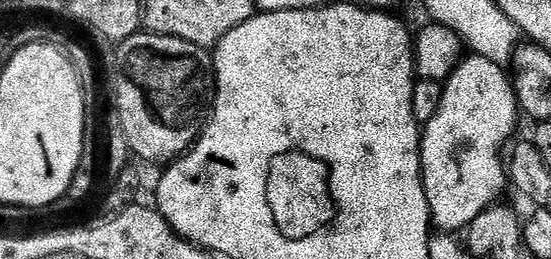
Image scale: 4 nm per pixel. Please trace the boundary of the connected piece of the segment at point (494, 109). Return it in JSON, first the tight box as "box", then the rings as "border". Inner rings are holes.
{"box":[421,55,519,234],"border":[[[466,55],[461,63],[457,65],[449,79],[444,81],[445,89],[443,90],[443,102],[439,102],[439,114],[435,114],[435,118],[431,118],[429,124],[424,125],[423,135],[421,138],[421,177],[425,183],[425,193],[427,194],[427,202],[429,203],[429,214],[434,225],[437,224],[442,233],[457,234],[457,231],[468,229],[471,222],[475,222],[475,218],[479,218],[479,214],[483,214],[483,210],[487,210],[491,205],[498,203],[502,199],[501,196],[505,192],[505,184],[507,188],[507,164],[503,159],[503,149],[514,139],[513,131],[517,128],[517,116],[519,117],[519,105],[517,102],[517,94],[513,90],[513,81],[507,75],[506,69],[502,65],[495,62],[487,62],[487,58]]]}

